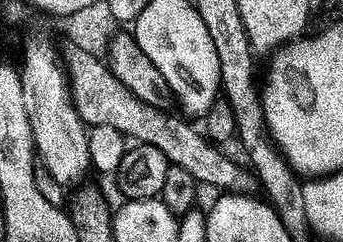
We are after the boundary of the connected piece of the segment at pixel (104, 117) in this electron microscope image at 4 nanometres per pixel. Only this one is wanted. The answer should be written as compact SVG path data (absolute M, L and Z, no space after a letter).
M77 48L68 49L66 53L66 72L72 90L72 100L76 103L78 115L89 127L109 125L116 131L140 145L149 145L162 155L166 155L169 165L177 165L185 171L190 171L201 186L209 185L212 189L221 189L224 195L252 195L258 189L258 181L247 168L239 169L228 157L223 157L221 151L203 132L200 133L183 116L176 117L175 112L160 110L148 106L138 99L129 87L120 83L99 56L87 54Z

